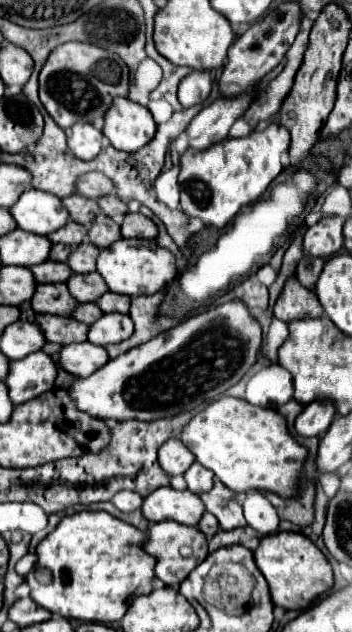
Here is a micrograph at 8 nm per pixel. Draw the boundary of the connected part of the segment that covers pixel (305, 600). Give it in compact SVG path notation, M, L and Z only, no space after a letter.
M278 532L264 536L260 540L260 546L254 550L254 558L256 566L270 584L272 602L276 606L282 606L284 610L304 610L320 594L328 592L334 586L332 568L326 556L310 538L300 532Z

